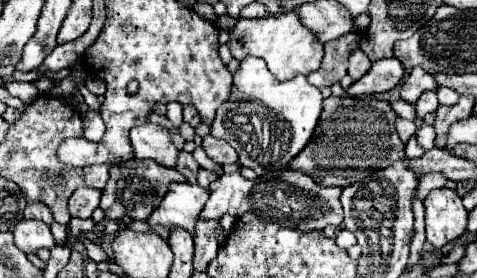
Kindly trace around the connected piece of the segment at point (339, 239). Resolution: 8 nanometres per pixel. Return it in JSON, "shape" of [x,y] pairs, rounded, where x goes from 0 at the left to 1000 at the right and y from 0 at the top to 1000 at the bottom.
{"shape":[[[717,824],[717,831],[704,845],[704,874],[709,874],[709,888],[717,888],[717,896],[725,903],[730,888],[746,881],[746,853],[742,853],[742,838],[738,838],[738,831]]]}

